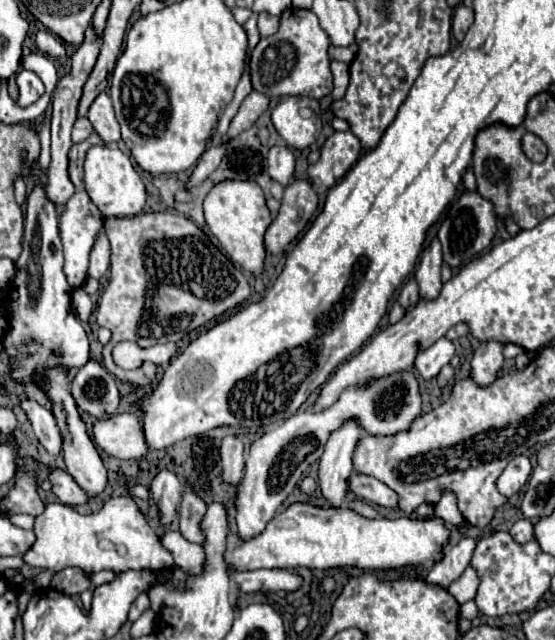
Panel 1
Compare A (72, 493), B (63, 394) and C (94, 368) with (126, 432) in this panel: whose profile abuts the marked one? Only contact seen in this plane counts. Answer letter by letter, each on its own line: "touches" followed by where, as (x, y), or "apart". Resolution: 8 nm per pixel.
A: apart
B: touches (95, 444)
C: touches (106, 417)

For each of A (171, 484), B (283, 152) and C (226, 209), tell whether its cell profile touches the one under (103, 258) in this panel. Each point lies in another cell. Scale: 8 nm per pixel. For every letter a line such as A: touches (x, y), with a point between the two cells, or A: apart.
A: apart
B: apart
C: apart

